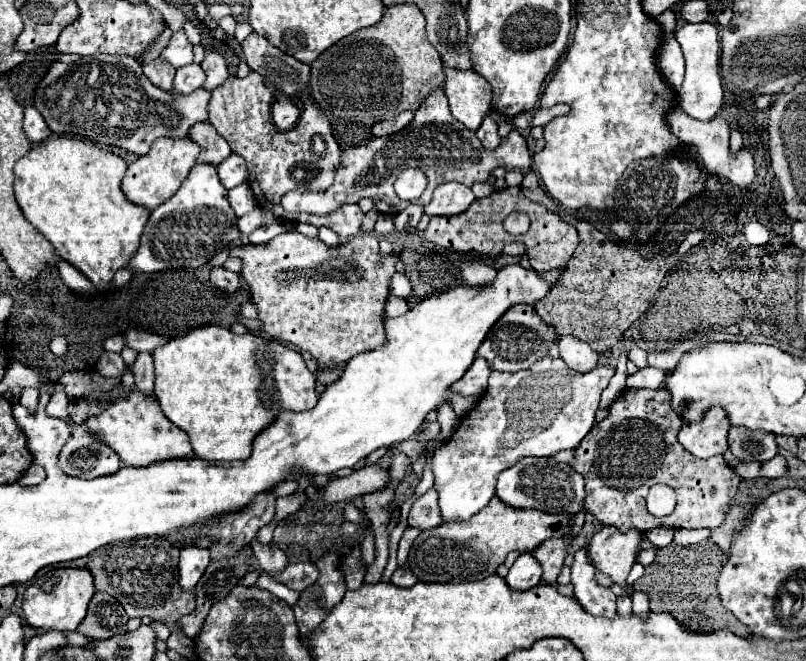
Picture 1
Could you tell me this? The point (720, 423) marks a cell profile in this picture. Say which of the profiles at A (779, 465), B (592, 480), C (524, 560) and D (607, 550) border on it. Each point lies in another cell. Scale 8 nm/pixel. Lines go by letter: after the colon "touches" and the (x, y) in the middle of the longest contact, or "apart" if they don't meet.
A: apart
B: touches (691, 452)
C: apart
D: apart

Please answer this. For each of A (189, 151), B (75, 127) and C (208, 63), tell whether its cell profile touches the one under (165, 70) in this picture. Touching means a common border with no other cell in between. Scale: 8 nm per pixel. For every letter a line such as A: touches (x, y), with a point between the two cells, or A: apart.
A: apart
B: touches (152, 82)
C: apart

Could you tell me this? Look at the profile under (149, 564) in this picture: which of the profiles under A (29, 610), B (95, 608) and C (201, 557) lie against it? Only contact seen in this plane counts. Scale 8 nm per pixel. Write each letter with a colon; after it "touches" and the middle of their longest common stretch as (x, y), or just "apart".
A: touches (92, 577)
B: touches (118, 601)
C: touches (177, 575)

